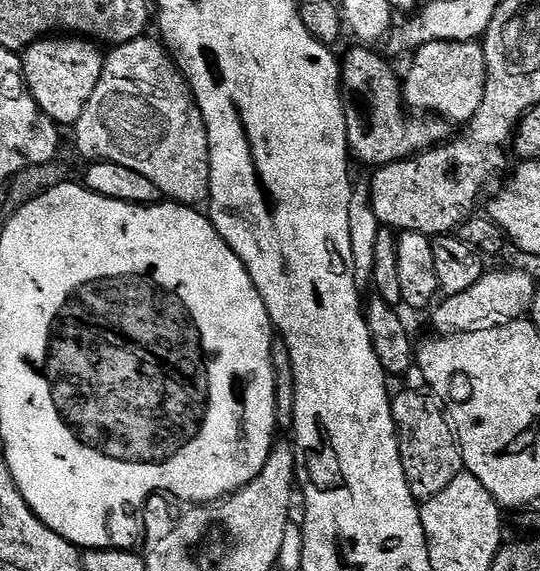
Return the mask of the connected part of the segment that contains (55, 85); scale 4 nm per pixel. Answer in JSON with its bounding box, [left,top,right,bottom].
[22,36,105,127]

